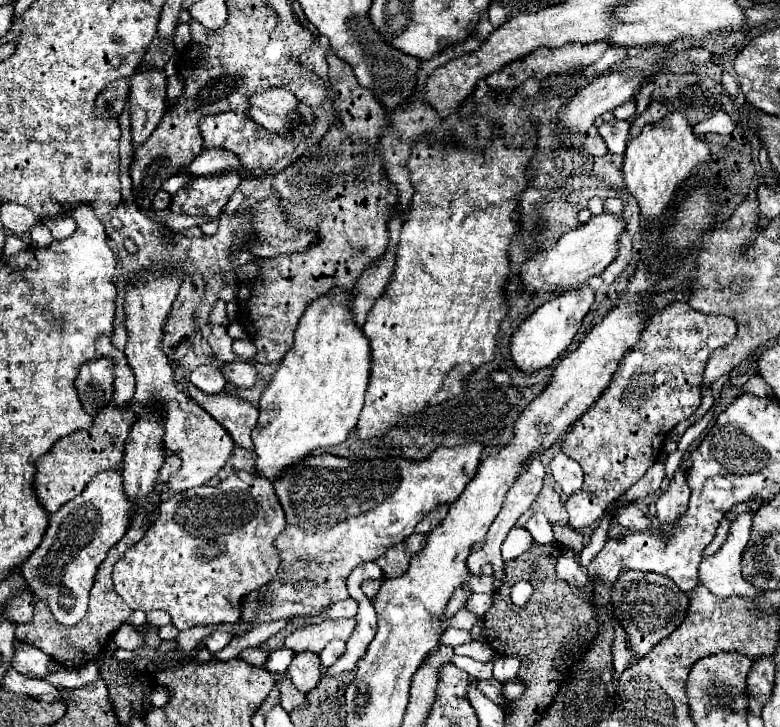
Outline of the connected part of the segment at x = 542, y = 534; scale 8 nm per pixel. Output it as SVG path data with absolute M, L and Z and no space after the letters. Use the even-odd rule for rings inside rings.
M536 512L526 524L524 528L534 536L534 540L542 540L542 544L552 544L554 542L554 534L552 534L552 526L548 522L548 518L542 512Z

